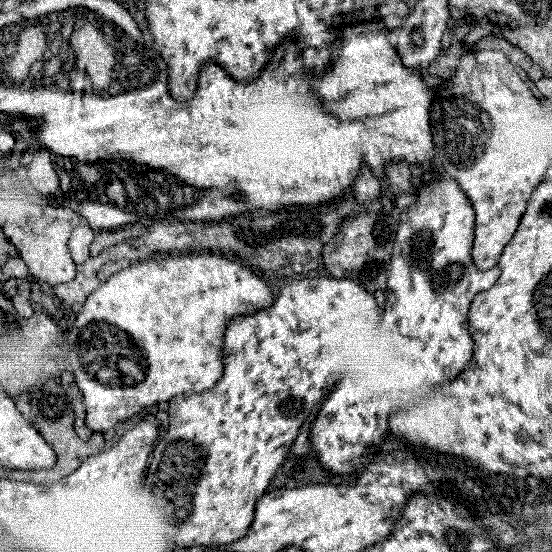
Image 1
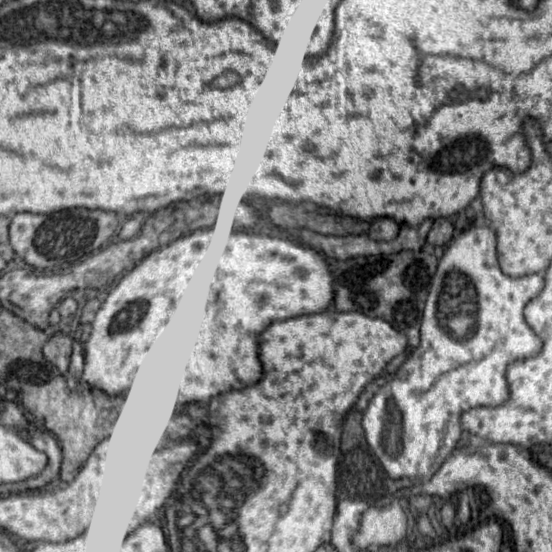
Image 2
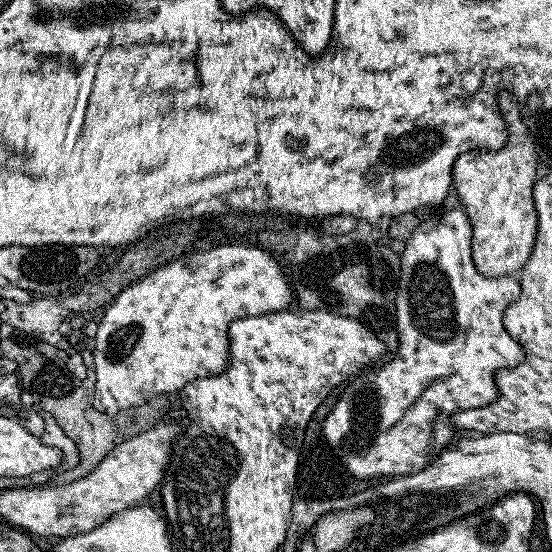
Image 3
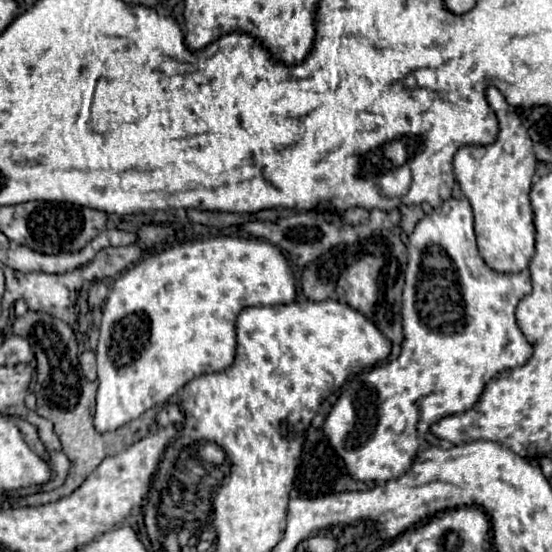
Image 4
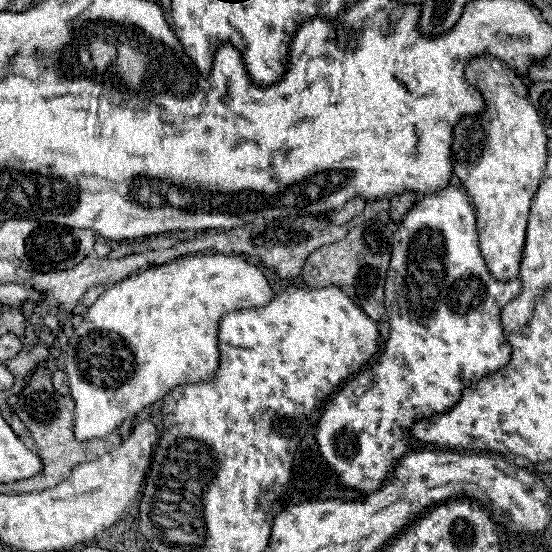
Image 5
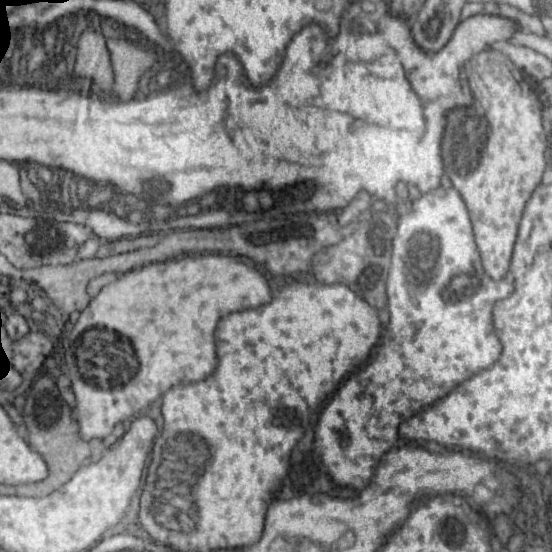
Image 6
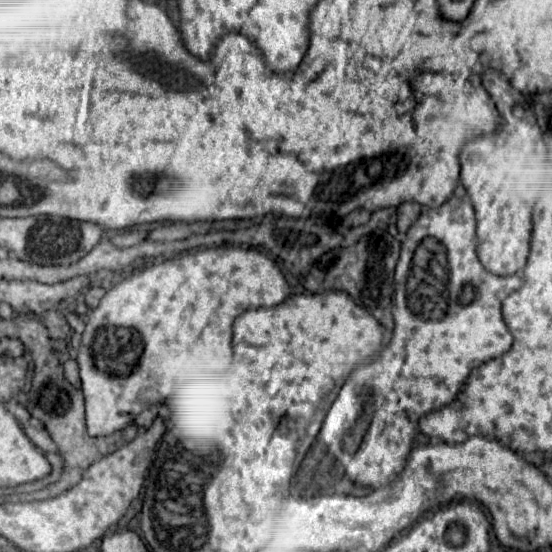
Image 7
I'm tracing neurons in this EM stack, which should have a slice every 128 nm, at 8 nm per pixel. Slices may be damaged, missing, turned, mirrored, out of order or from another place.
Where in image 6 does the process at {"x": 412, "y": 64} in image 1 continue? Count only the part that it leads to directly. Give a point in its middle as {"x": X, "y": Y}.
{"x": 441, "y": 14}

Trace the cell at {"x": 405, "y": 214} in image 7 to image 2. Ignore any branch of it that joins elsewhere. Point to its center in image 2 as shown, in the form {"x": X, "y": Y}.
{"x": 443, "y": 232}

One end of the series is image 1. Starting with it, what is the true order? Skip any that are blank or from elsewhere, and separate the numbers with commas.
1, 6, 5, 7, 4, 3, 2

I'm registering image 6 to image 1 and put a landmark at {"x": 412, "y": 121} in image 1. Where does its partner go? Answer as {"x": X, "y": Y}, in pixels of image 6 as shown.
{"x": 410, "y": 125}

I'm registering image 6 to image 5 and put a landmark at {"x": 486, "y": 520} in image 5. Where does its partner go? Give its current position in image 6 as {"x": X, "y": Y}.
{"x": 476, "y": 518}

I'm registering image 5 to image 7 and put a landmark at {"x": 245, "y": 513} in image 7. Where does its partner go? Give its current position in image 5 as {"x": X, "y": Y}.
{"x": 248, "y": 523}

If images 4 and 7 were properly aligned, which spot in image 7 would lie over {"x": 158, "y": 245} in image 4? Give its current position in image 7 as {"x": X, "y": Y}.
{"x": 160, "y": 254}

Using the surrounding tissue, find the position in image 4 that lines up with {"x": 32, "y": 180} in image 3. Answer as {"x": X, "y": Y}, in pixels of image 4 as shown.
{"x": 50, "y": 142}

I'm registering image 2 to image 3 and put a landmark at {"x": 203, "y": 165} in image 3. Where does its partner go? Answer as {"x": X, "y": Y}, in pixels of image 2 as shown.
{"x": 195, "y": 158}

